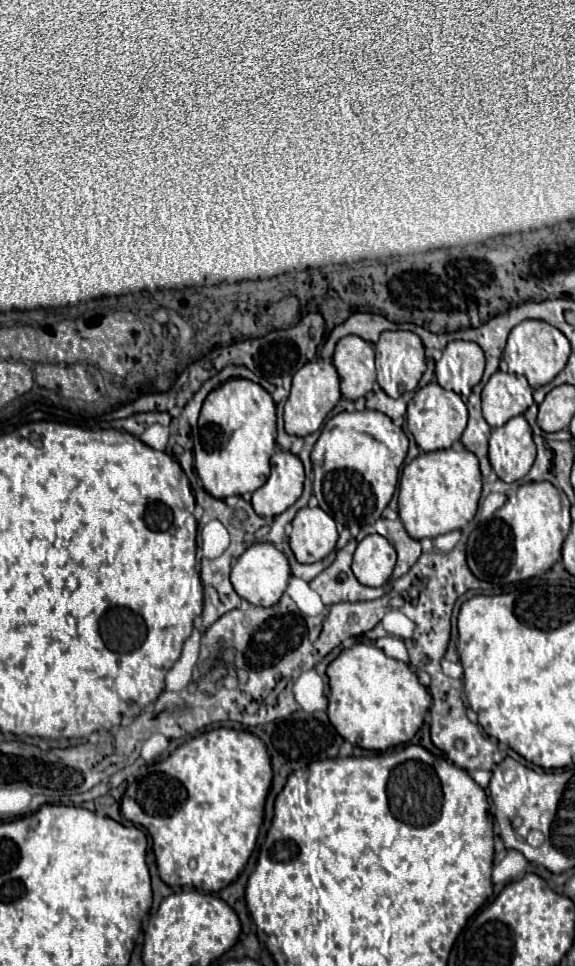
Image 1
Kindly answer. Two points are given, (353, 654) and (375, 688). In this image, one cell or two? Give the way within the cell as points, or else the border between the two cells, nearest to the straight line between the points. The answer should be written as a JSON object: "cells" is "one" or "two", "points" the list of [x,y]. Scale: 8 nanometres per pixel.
{"cells":"one","points":[[366,658]]}

